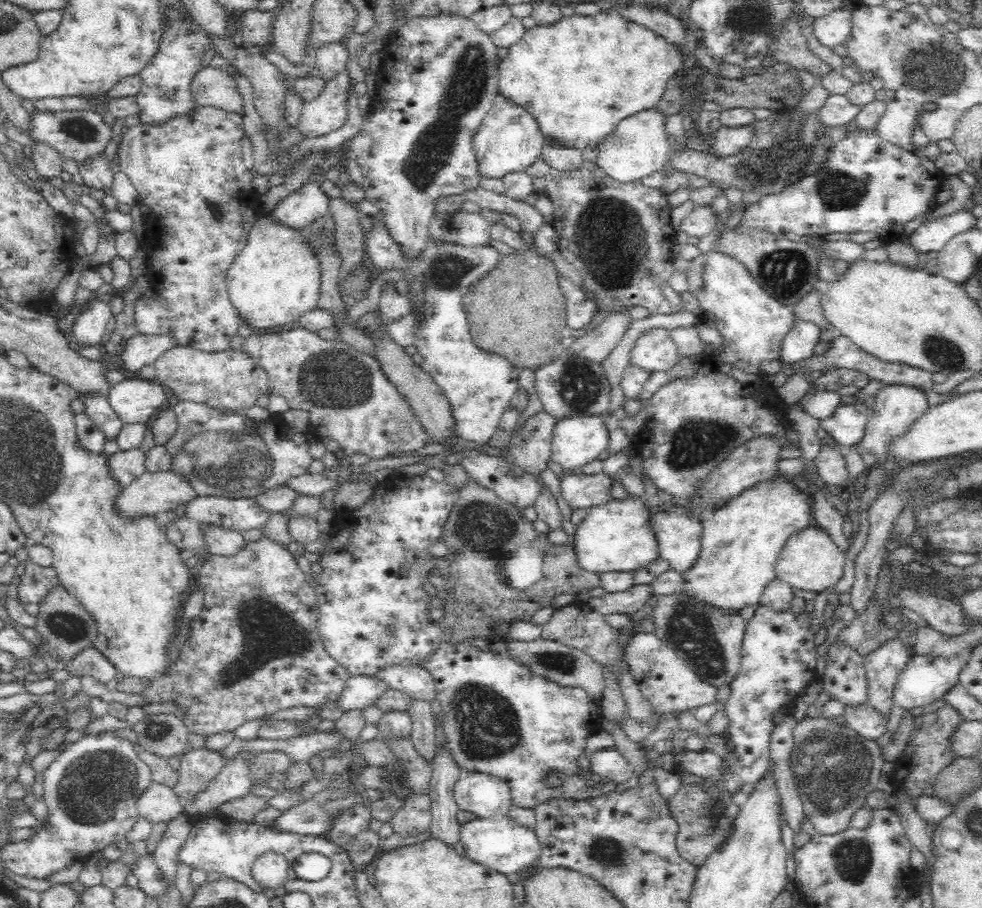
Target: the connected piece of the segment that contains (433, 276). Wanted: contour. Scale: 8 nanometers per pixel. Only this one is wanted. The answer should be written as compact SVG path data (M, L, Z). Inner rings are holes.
M375 217L365 236L366 261L370 268L380 272L398 270L408 286L410 314L387 323L387 334L398 345L416 346L424 360L421 368L430 374L449 402L455 435L476 443L487 443L498 430L501 415L510 406L512 395L519 386L521 370L499 354L474 344L462 300L468 286L498 262L500 252L490 244L464 246L442 240L437 235L427 236L422 250L412 257L404 253L402 245L394 241L390 233L384 220Z

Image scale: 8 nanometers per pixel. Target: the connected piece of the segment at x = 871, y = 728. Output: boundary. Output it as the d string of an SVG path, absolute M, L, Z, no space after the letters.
M867 703L860 704L860 706L844 705L841 715L846 722L846 727L871 741L876 741L876 738L880 738L887 732L888 720L881 718Z

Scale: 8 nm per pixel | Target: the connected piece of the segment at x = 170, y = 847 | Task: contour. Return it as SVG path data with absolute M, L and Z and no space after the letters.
M186 812L180 814L176 820L169 822L161 841L151 854L154 861L162 867L168 881L176 878L175 870L179 862L178 854L190 838L191 827L190 816Z

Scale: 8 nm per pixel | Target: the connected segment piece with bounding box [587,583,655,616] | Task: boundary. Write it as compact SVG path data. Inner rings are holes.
M653 584L634 585L624 592L604 594L602 598L590 598L587 604L598 612L606 614L634 614L640 611L654 593Z

